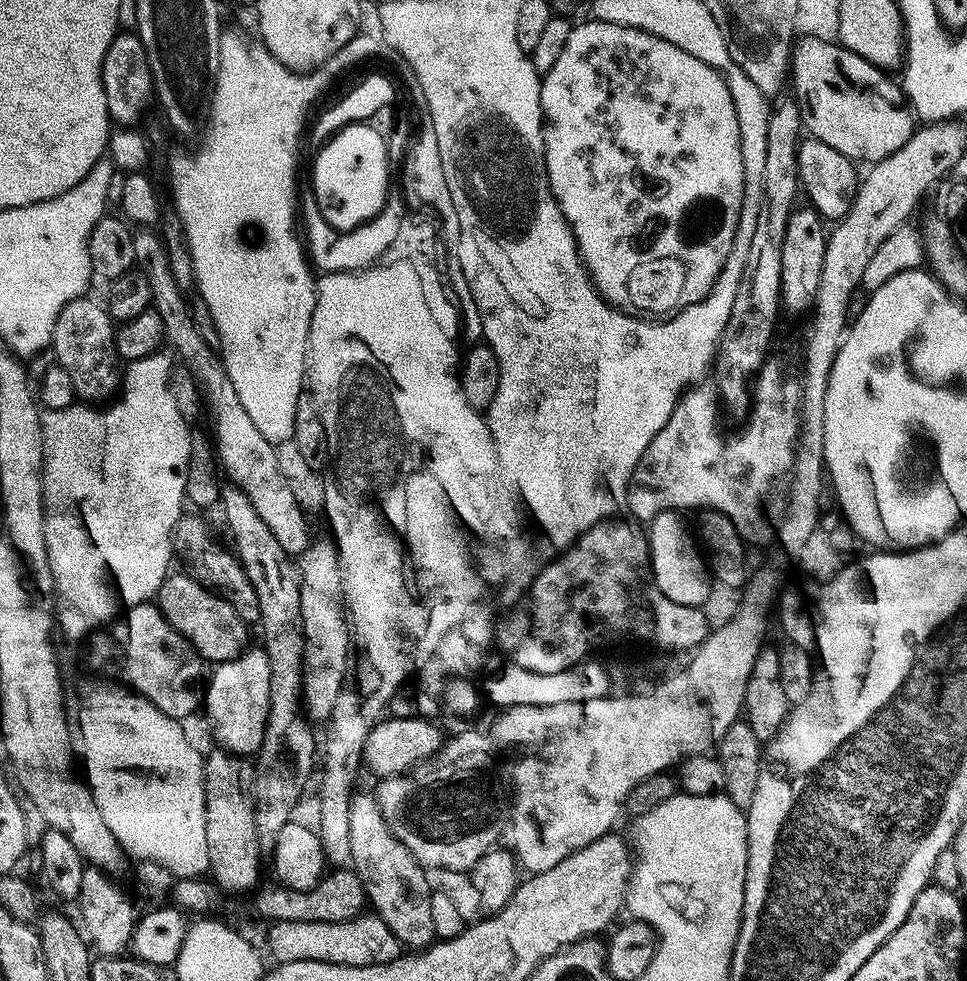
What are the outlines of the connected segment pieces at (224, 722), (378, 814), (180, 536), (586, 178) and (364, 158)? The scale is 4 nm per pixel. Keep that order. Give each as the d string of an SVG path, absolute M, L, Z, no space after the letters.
M263 650L252 651L245 651L237 660L215 665L216 673L211 673L206 684L206 717L215 743L223 751L245 758L259 757L272 709L270 658Z
M353 795L350 806L350 830L354 842L354 871L364 883L371 903L376 903L374 910L377 916L405 947L410 946L412 948L409 949L415 951L430 948L437 939L432 913L434 888L430 886L424 866L412 857L410 850L406 850L402 842L398 842L398 838L388 827L375 795Z
M196 514L185 515L185 517L180 520L179 525L176 528L176 535L173 537L174 552L179 559L180 557L182 558L185 566L185 568L183 568L185 573L194 577L202 587L209 589L217 596L230 602L234 607L234 610L237 610L239 616L243 618L245 624L249 626L259 625L261 620L261 607L258 604L258 598L256 591L253 588L253 584L245 574L240 561L236 559L235 555L229 549L227 551L219 544L207 524L202 519L192 515Z
M593 19L590 24L580 24L568 36L568 41L564 44L564 53L556 60L556 65L549 70L548 76L542 80L542 106L544 107L544 148L546 149L546 163L548 165L548 184L552 187L554 198L562 210L562 214L568 219L568 225L572 228L572 233L576 239L576 244L580 247L580 258L584 261L584 267L588 269L588 274L592 278L593 284L600 292L601 296L608 301L612 307L624 312L628 316L635 316L637 320L649 322L663 322L673 320L680 312L687 312L690 306L700 304L714 290L714 286L719 282L722 270L734 250L736 235L740 229L740 215L744 205L744 167L742 166L742 134L738 126L738 114L734 110L732 95L725 83L723 76L715 72L708 64L686 54L678 46L674 46L671 39L660 37L660 34L653 34L651 31L642 29L630 29L626 26L604 24L602 21Z
M345 125L341 135L335 133L319 149L316 163L315 186L319 189L319 198L328 216L344 216L348 228L353 224L365 224L378 215L381 200L384 200L384 188L389 185L387 177L387 152L382 145L382 136L369 128Z

